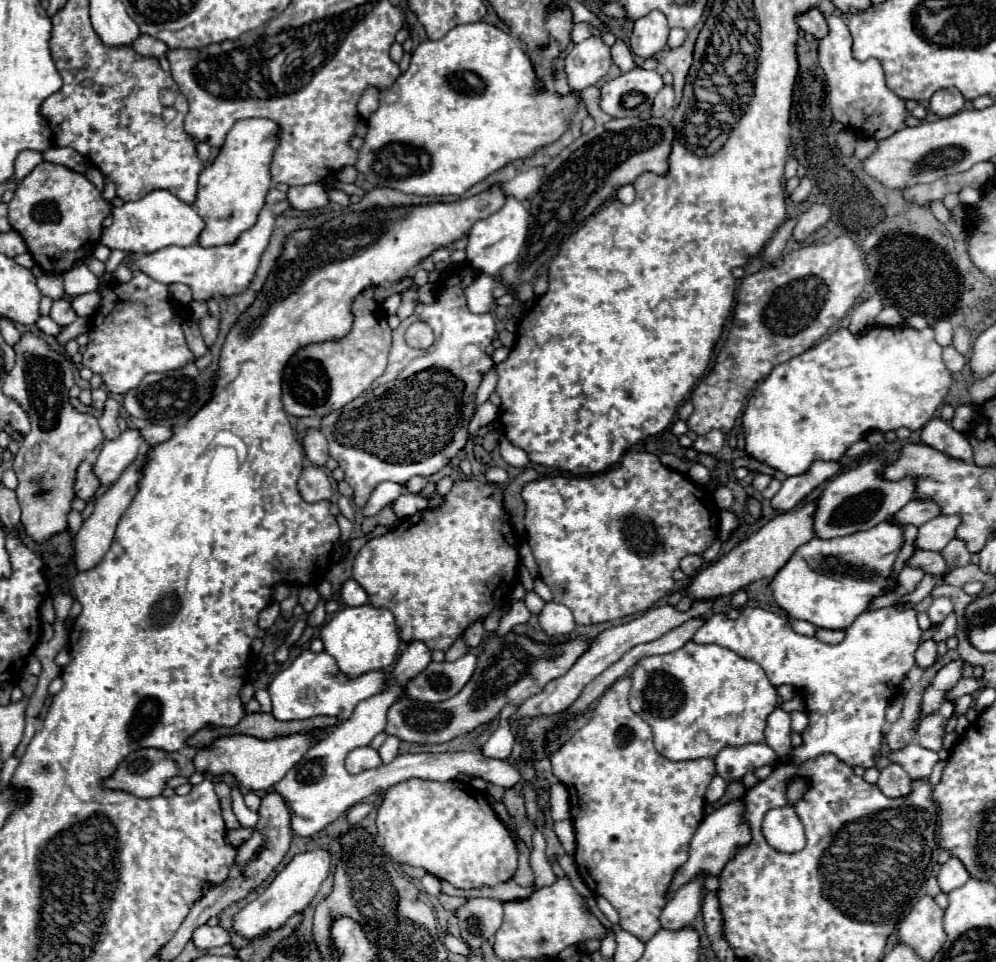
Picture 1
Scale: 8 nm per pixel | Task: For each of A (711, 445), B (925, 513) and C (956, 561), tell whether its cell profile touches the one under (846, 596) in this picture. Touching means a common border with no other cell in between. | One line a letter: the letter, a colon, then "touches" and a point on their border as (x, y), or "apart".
A: apart
B: touches (896, 523)
C: apart

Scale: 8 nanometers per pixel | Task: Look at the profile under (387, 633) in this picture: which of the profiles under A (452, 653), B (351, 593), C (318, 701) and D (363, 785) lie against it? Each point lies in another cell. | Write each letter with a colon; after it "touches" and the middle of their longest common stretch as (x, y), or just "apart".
A: apart
B: touches (356, 606)
C: touches (346, 675)
D: touches (394, 662)

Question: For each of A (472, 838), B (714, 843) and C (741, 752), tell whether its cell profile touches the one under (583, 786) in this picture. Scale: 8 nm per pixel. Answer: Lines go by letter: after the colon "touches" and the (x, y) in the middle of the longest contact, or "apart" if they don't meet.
A: apart
B: touches (685, 860)
C: touches (715, 766)

